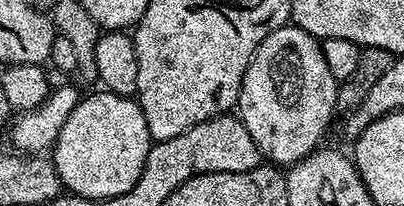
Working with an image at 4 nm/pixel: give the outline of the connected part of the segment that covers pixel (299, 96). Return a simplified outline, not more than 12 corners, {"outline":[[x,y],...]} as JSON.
{"outline":[[260,41],[236,115],[271,164],[319,150],[338,85],[321,42]]}

